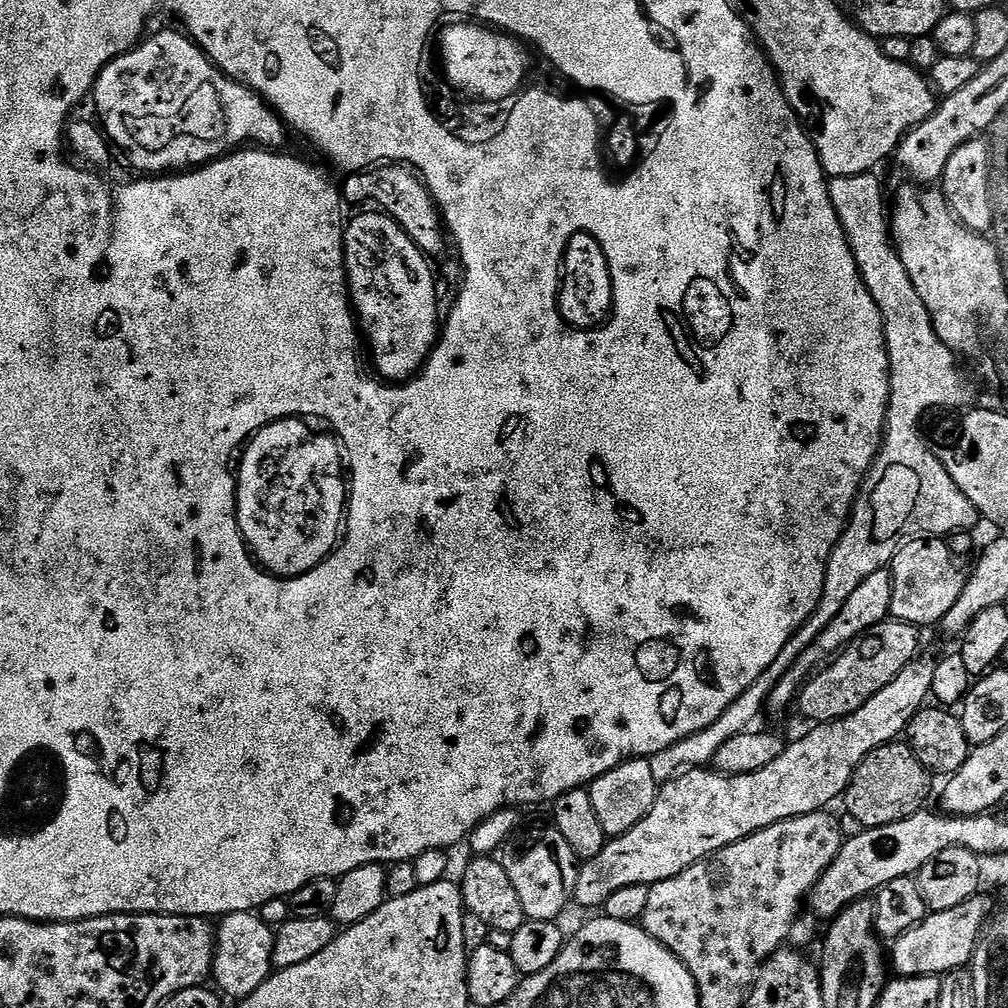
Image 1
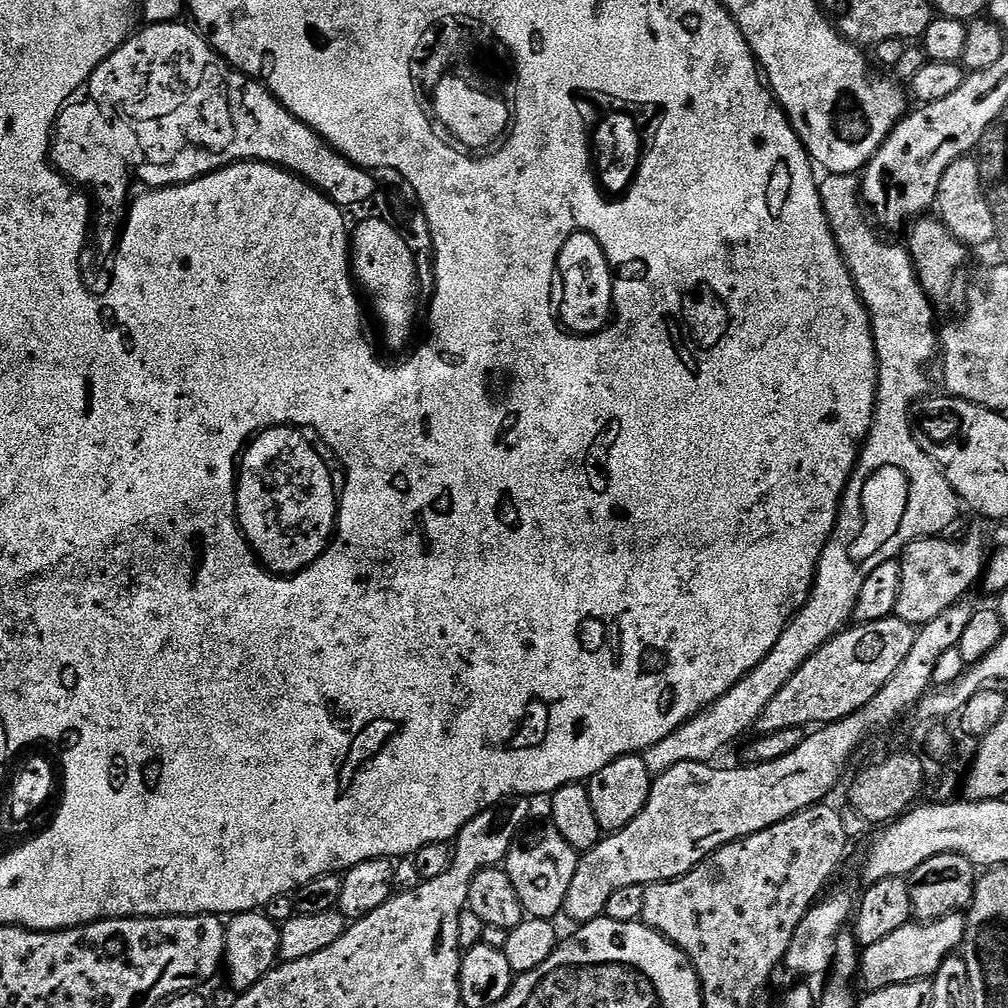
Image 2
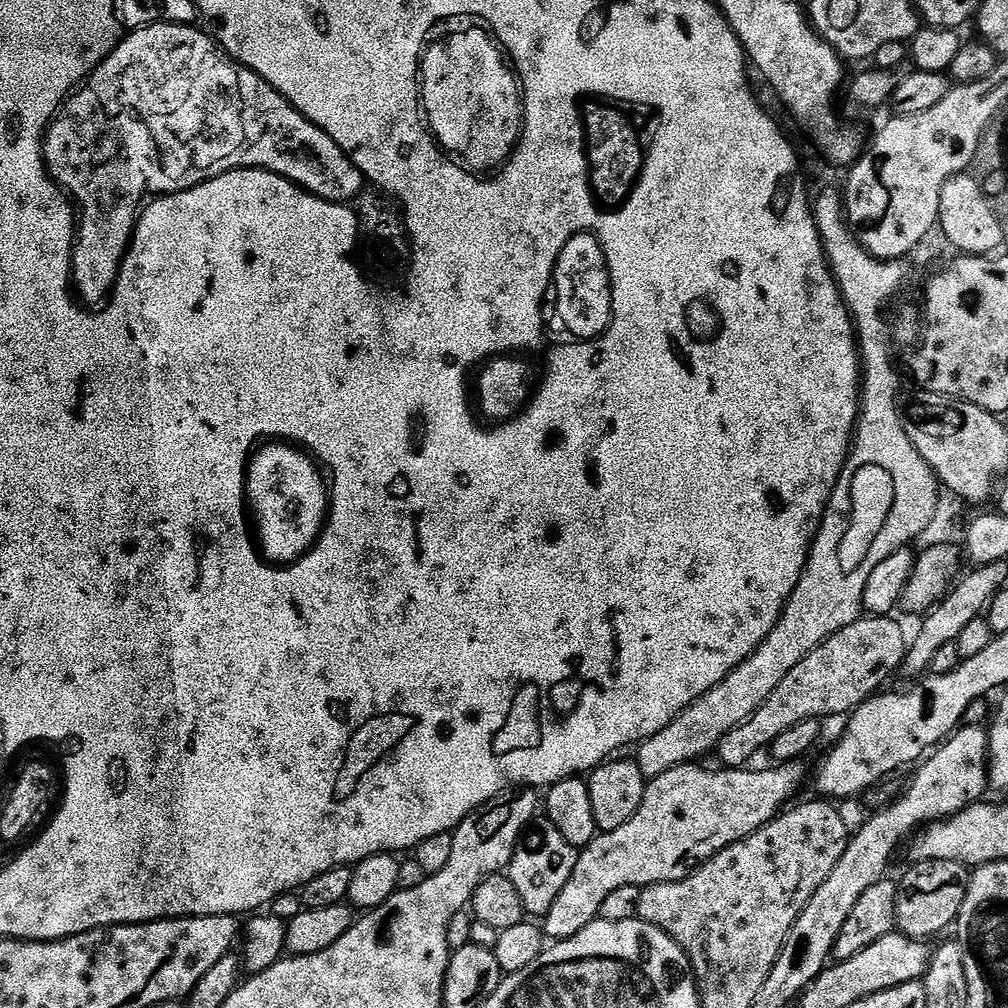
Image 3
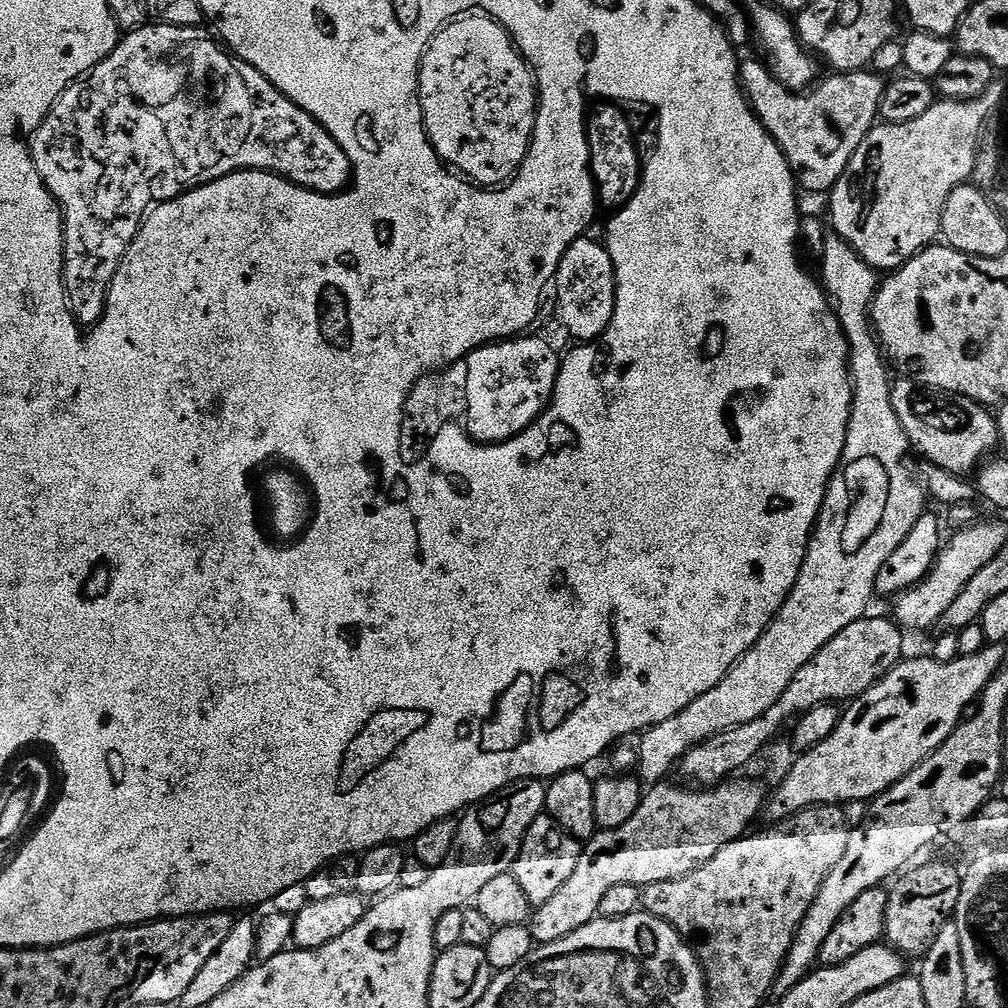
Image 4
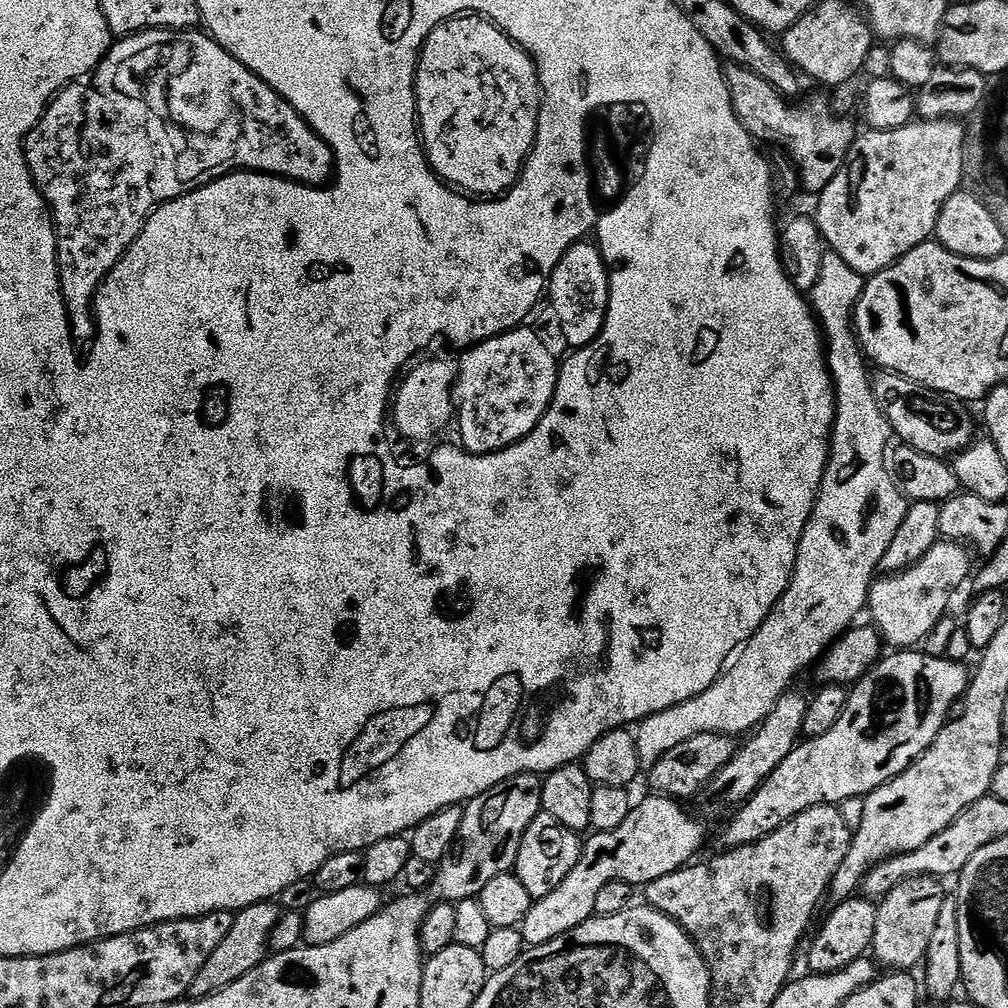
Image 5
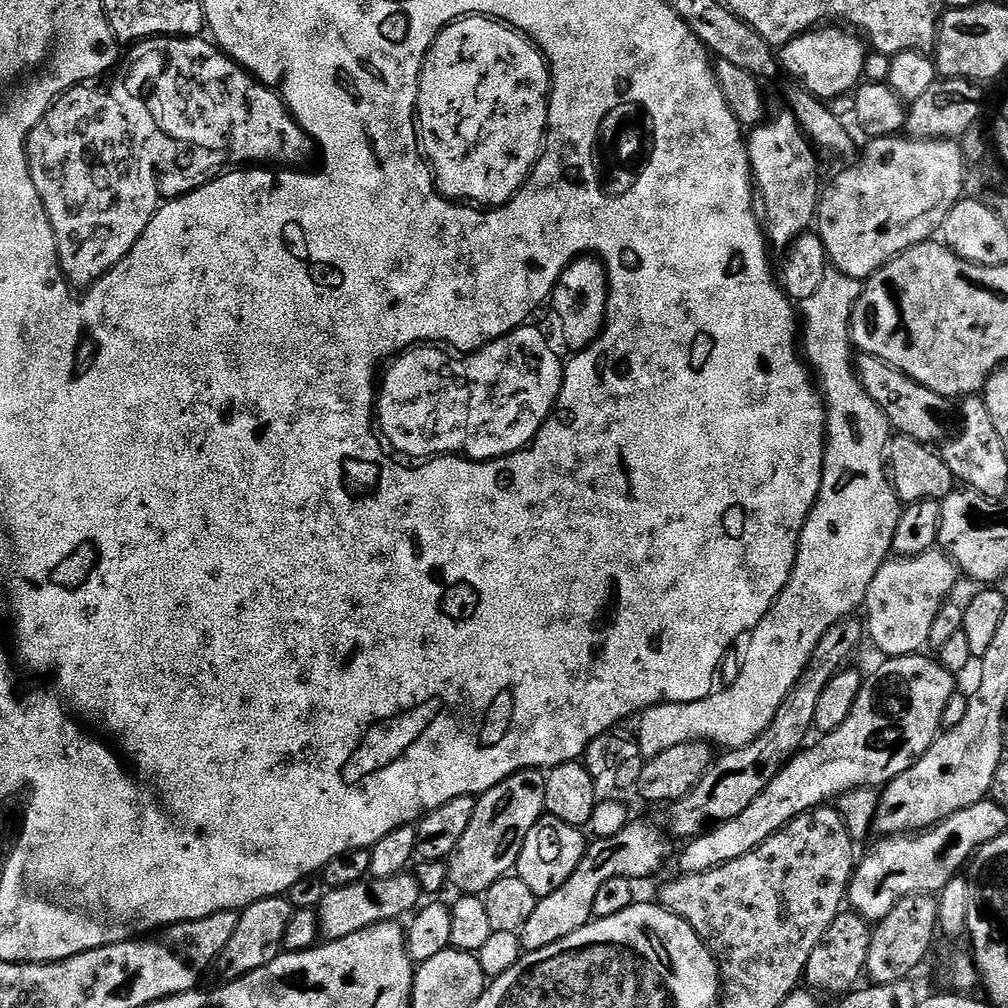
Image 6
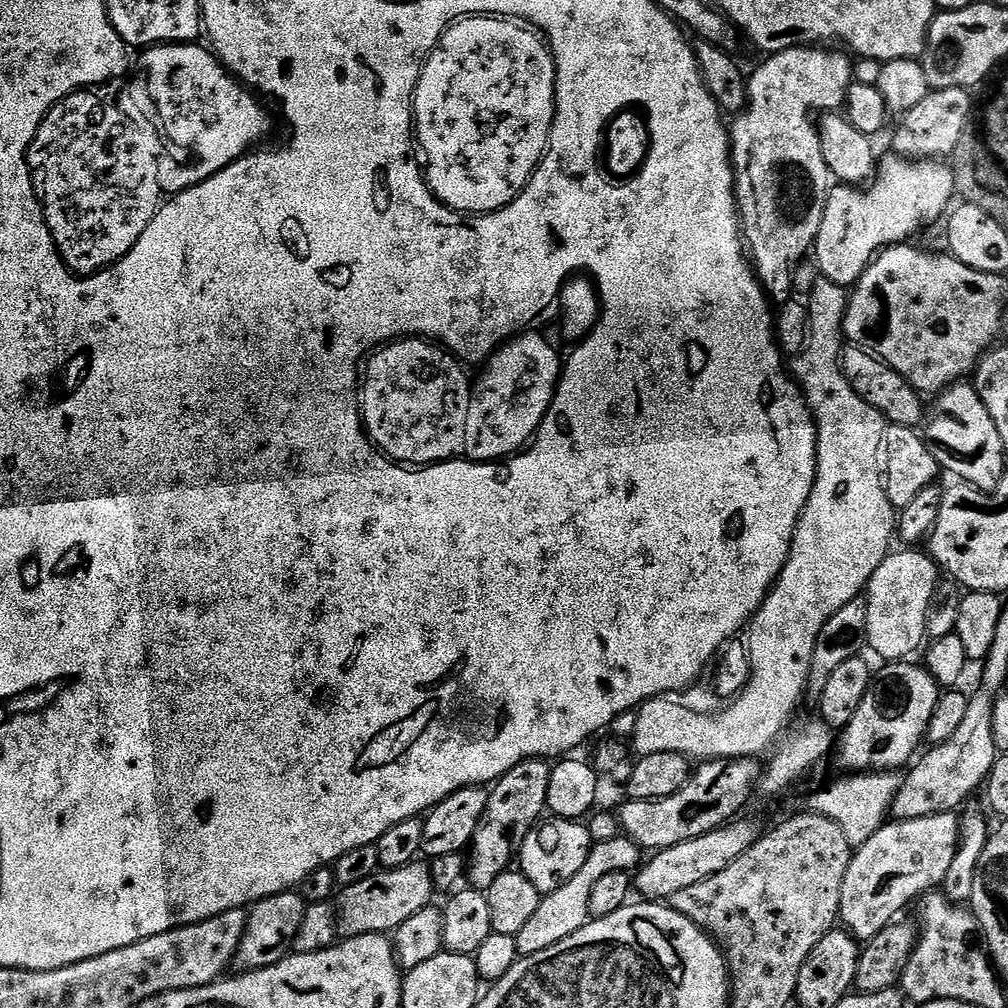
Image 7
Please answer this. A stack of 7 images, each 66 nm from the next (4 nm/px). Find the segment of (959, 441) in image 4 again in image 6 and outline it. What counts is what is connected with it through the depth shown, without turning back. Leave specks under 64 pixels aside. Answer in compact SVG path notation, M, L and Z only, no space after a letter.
M863 354L857 355L854 360L856 375L864 383L864 389L878 402L880 409L886 414L889 425L899 435L909 436L918 442L929 446L943 441L949 435L944 420L952 416L952 408L949 397L934 394L934 390L926 390L918 382L914 382L906 374L902 374L897 368L891 368L882 358L874 358Z

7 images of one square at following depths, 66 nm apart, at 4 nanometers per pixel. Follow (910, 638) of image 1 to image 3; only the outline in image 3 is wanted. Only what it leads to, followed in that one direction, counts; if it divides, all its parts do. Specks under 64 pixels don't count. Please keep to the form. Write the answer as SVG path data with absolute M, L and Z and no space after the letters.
M869 615L838 630L830 638L826 638L826 642L819 644L802 663L794 666L794 670L790 670L790 674L786 674L782 682L778 682L774 694L770 694L770 698L766 698L766 702L758 706L758 710L745 724L739 724L720 739L718 753L720 752L721 765L724 768L742 768L751 765L753 763L751 760L759 754L760 748L767 749L783 732L790 730L790 726L798 726L798 722L803 720L820 720L825 718L824 716L844 718L855 712L859 704L873 699L887 685L884 683L898 672L903 665L908 645L909 641L906 636L904 640L903 630L888 616Z

